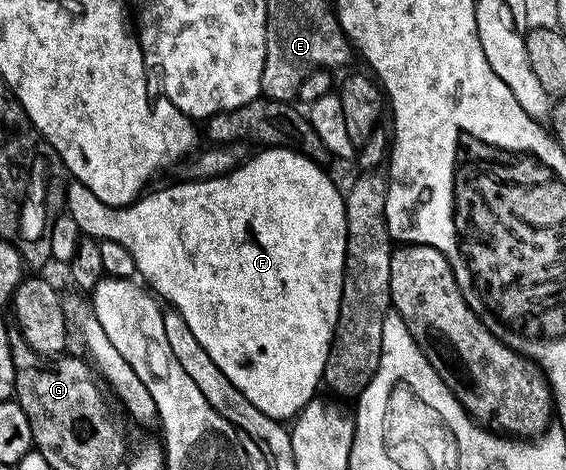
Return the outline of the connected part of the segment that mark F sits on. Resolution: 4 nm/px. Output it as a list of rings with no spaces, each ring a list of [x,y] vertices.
[[[272,146],[255,153],[235,169],[230,170],[228,174],[220,174],[218,178],[179,180],[176,186],[163,186],[152,194],[144,193],[128,207],[105,204],[97,200],[97,196],[93,196],[93,192],[89,192],[85,184],[71,180],[65,186],[65,212],[77,224],[80,235],[99,242],[116,242],[131,253],[138,277],[164,303],[167,301],[168,307],[174,308],[181,316],[185,316],[185,324],[189,324],[193,336],[197,336],[197,344],[201,344],[201,348],[209,352],[213,364],[217,364],[217,368],[221,368],[221,372],[225,372],[225,376],[229,376],[229,380],[237,384],[237,388],[245,396],[245,400],[253,404],[253,408],[261,408],[265,416],[291,420],[302,412],[312,398],[316,397],[318,390],[315,389],[318,386],[320,388],[323,382],[326,358],[329,356],[331,341],[334,339],[342,296],[343,266],[346,264],[346,204],[344,195],[335,187],[334,180],[323,171],[324,167],[314,162],[312,158],[307,158],[289,146]]]

